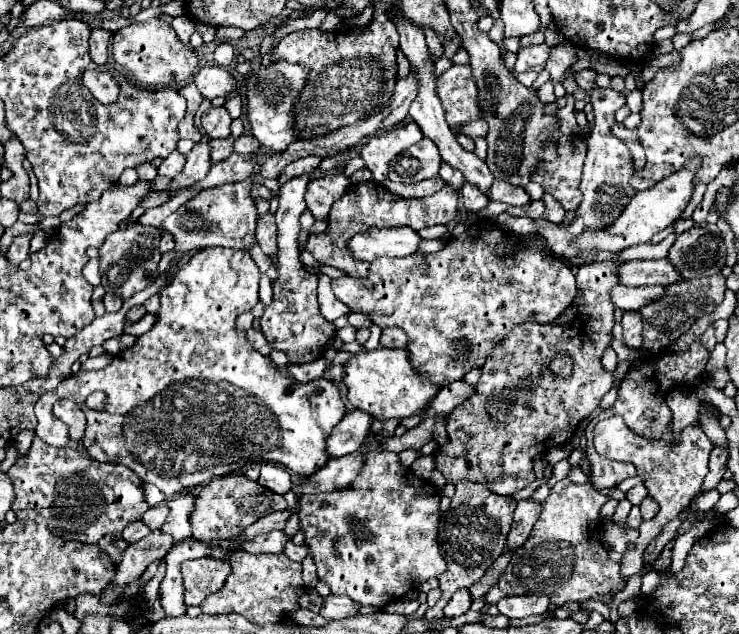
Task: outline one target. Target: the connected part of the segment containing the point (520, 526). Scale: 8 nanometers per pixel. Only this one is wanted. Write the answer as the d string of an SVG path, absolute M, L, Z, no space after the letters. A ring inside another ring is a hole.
M532 498L520 500L516 504L512 534L508 534L508 550L516 550L518 546L522 546L528 540L528 534L532 532L532 526L534 526L536 518L540 516L540 510L542 510L540 506L542 506L542 502L536 502Z

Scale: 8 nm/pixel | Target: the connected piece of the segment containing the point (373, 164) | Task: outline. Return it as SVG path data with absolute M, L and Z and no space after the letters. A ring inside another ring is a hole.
M408 122L406 126L398 126L388 132L376 132L360 150L366 166L374 174L376 182L384 182L388 178L388 164L396 154L404 152L408 146L422 140L422 130L416 122Z

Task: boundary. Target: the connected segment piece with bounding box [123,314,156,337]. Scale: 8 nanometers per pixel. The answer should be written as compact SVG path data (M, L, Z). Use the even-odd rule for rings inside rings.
M145 314L137 323L126 325L123 333L131 334L136 337L148 332L155 324L156 317L152 314Z

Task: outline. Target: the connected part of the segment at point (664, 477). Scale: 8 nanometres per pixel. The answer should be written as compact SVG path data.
M606 418L600 420L594 428L594 448L600 456L604 458L612 458L612 460L620 460L620 462L630 462L636 466L638 476L642 478L644 486L648 488L648 494L660 504L660 512L652 518L652 520L644 520L640 524L640 536L636 540L636 544L624 554L622 560L622 570L624 576L630 578L632 574L642 570L642 554L648 546L648 542L652 542L652 538L656 538L656 534L660 534L660 530L674 520L690 502L692 498L702 490L702 482L704 476L708 474L708 458L712 452L712 442L710 438L704 434L704 430L700 426L686 426L684 430L680 430L680 434L674 434L672 424L668 424L664 436L660 440L650 440L644 436L634 434L624 422L622 418Z

